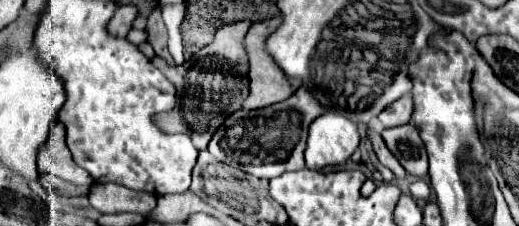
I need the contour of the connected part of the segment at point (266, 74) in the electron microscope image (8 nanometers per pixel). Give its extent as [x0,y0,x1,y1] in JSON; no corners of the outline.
[243,18,297,110]

